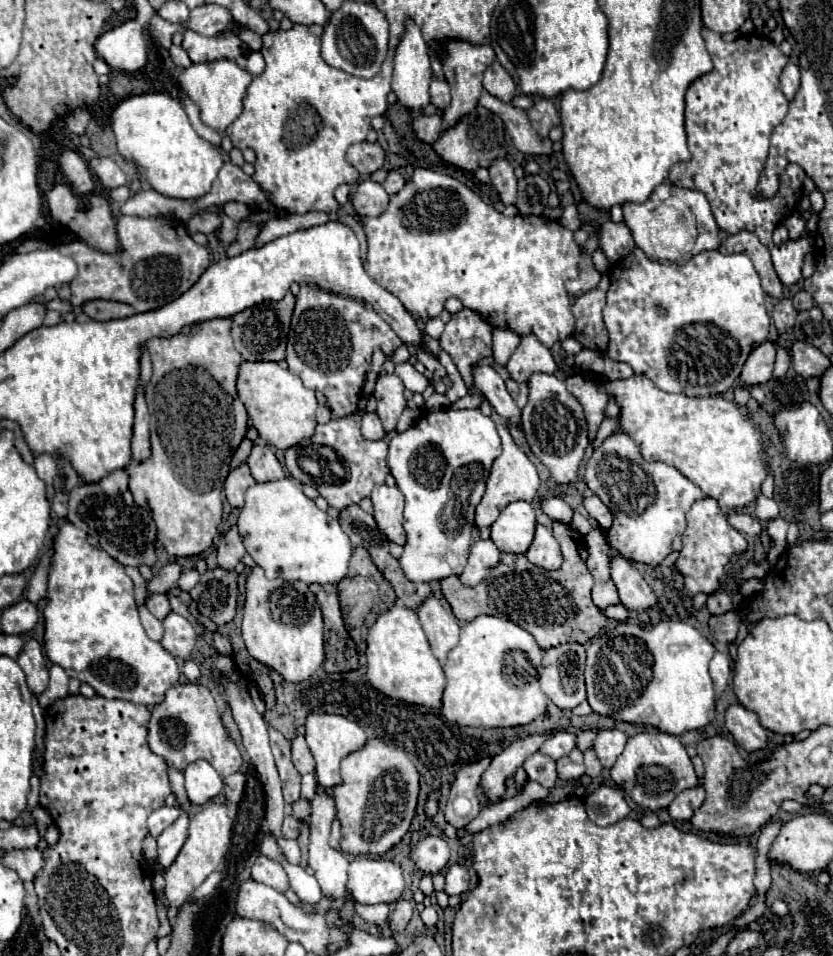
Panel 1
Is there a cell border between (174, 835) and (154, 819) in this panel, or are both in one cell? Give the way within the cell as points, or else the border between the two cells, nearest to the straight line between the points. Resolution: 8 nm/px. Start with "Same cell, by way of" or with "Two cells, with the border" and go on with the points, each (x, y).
Two cells, with the border (156, 839), (165, 828), (168, 828), (177, 820), (183, 809)

